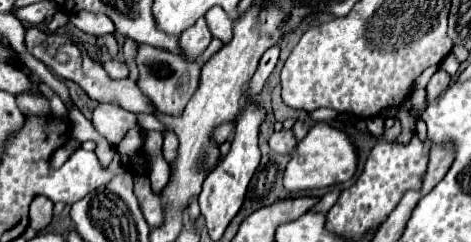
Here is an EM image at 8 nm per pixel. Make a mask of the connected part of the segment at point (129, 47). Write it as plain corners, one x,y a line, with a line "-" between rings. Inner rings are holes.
125,38
125,42
123,42
123,58
125,58
125,64
129,68
129,78
133,82
137,82
137,78
139,78
139,70
137,70
137,62
135,62
137,46
139,46
139,42
135,42
131,38

